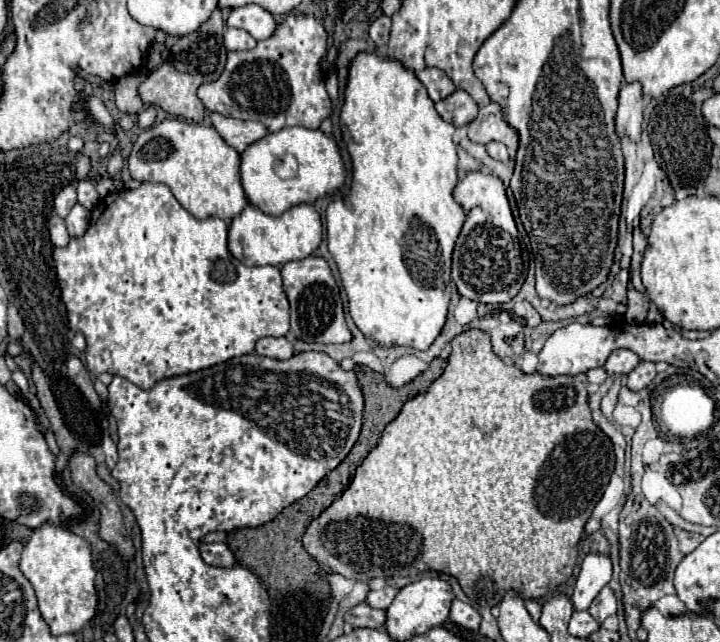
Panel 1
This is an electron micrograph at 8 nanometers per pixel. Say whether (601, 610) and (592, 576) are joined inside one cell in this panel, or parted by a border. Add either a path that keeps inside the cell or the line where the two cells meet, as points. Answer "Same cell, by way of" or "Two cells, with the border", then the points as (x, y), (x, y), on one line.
Two cells, with the border (588, 610), (593, 599), (596, 599), (597, 595), (601, 592), (601, 589), (608, 586)

